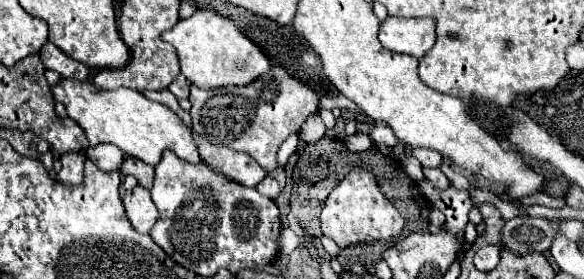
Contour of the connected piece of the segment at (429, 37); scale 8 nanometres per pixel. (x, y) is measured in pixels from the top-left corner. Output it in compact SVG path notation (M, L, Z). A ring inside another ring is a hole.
M387 16L379 28L379 42L391 52L421 58L435 44L435 20Z

